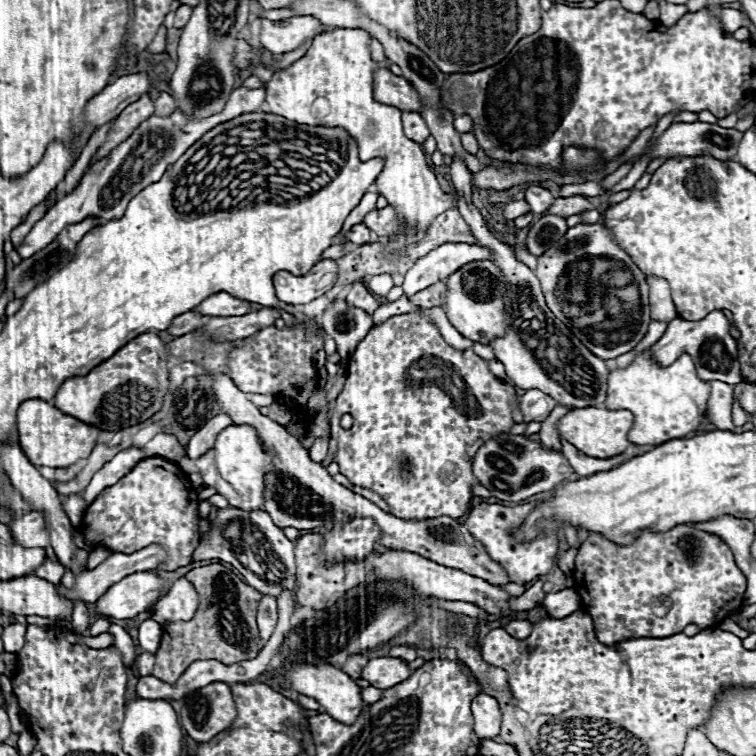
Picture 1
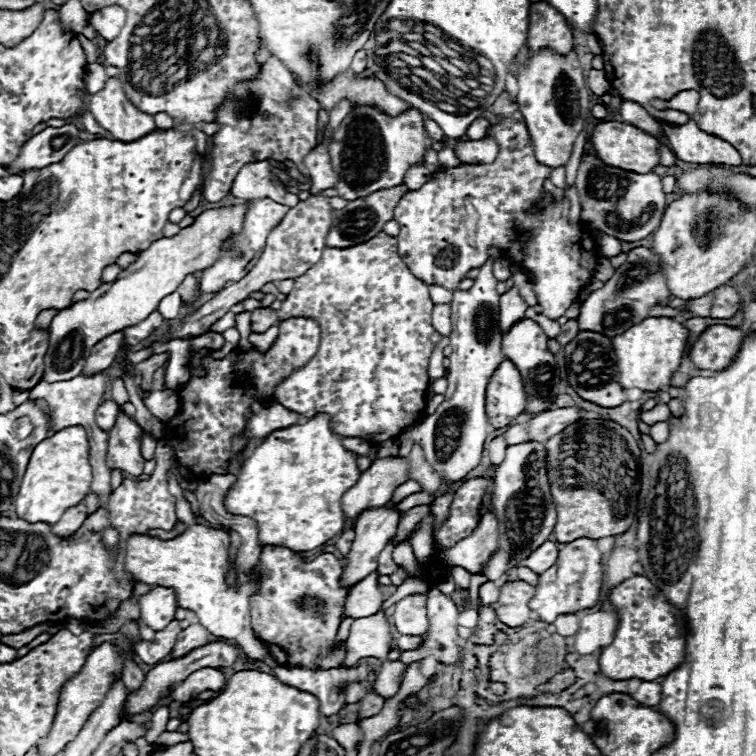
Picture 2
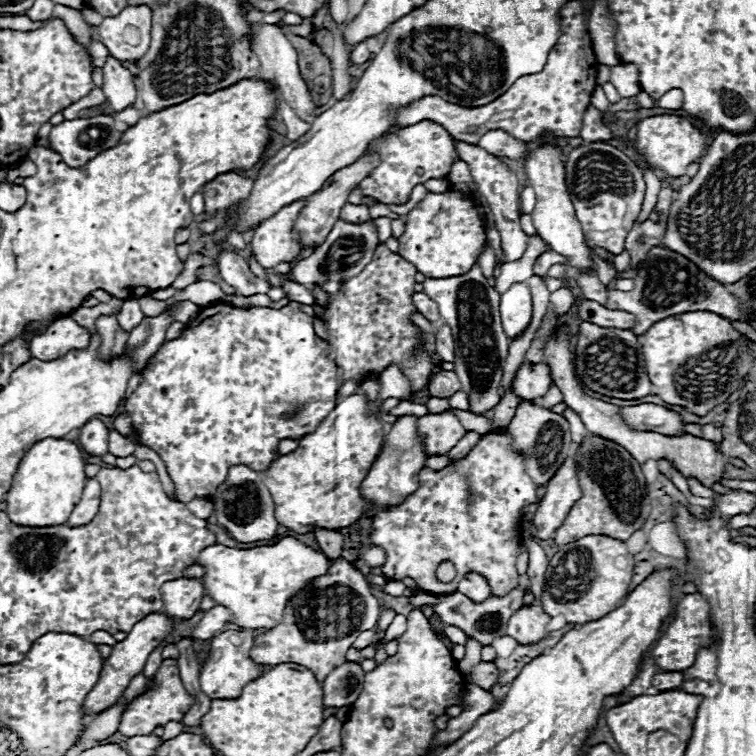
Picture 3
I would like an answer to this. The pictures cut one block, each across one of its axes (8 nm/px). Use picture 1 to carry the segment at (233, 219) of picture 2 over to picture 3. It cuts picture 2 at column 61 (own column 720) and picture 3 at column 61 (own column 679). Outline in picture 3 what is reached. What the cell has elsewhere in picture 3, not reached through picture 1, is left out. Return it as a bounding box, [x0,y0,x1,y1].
[30,316,90,360]

